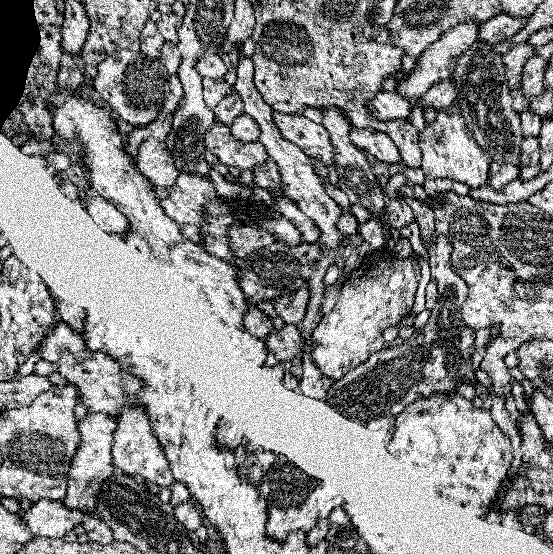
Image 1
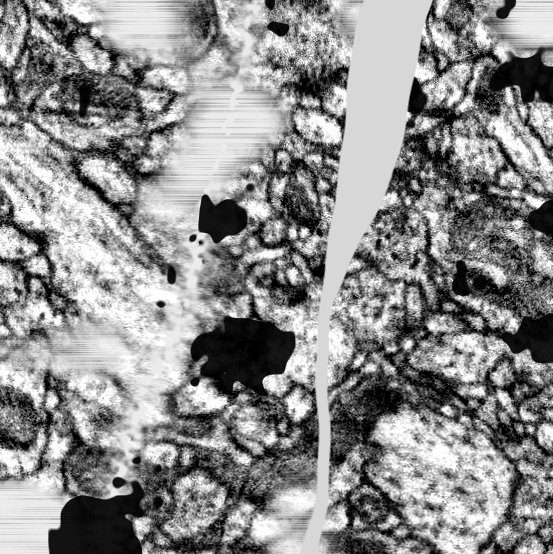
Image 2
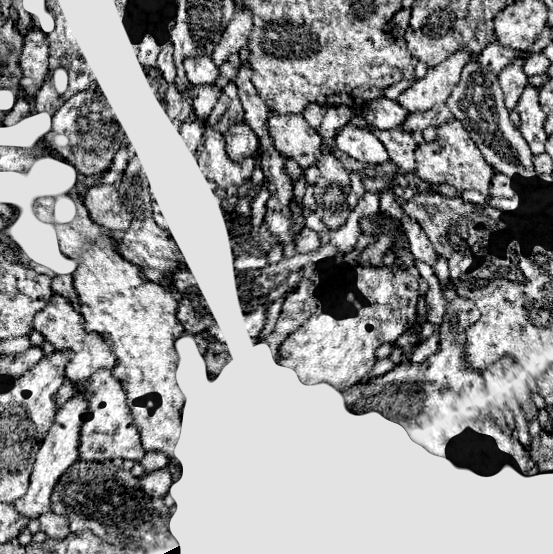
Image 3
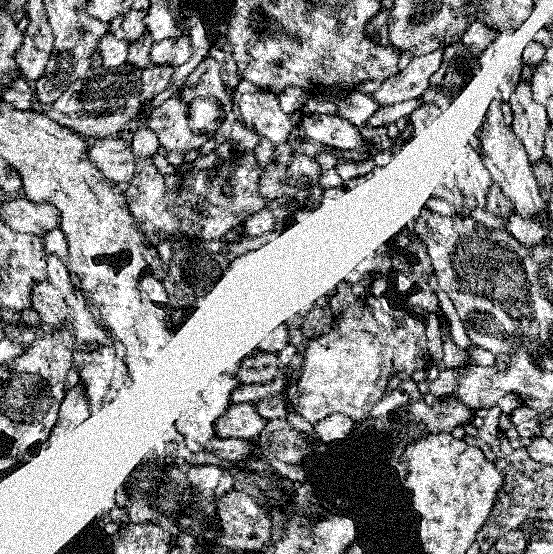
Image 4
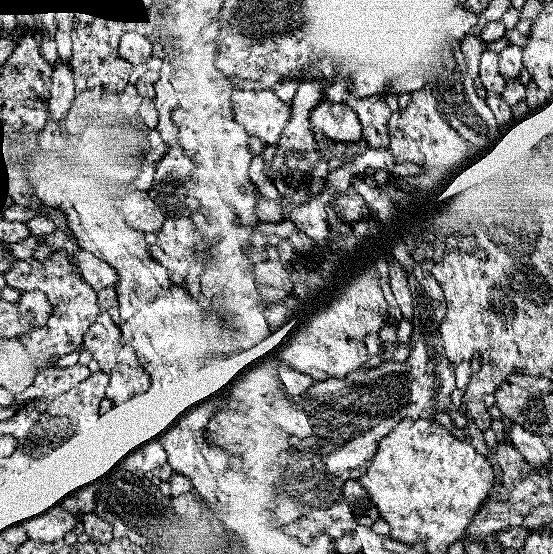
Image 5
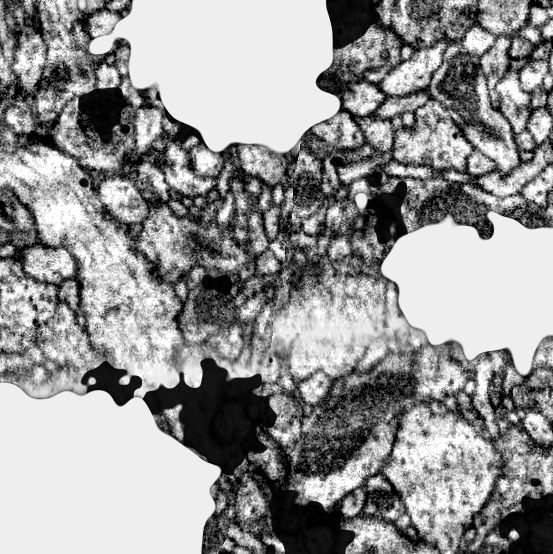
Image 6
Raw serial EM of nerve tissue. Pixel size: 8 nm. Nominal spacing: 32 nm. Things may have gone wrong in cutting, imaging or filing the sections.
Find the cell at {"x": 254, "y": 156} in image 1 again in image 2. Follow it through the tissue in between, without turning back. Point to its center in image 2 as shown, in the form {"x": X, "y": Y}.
{"x": 173, "y": 145}

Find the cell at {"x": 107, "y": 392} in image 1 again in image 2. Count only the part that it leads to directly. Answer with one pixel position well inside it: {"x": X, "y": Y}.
{"x": 34, "y": 315}

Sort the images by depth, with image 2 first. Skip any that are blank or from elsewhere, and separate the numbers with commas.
2, 4, 6, 3, 5, 1

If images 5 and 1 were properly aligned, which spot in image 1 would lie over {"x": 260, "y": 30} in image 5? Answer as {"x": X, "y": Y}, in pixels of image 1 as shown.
{"x": 278, "y": 56}

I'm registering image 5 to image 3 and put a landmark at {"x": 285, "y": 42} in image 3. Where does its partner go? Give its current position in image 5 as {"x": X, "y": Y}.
{"x": 259, "y": 18}

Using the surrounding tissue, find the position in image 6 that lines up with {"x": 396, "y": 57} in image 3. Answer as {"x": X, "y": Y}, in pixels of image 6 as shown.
{"x": 383, "y": 41}

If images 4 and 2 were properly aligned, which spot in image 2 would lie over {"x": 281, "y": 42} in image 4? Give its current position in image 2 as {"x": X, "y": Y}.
{"x": 276, "y": 45}

